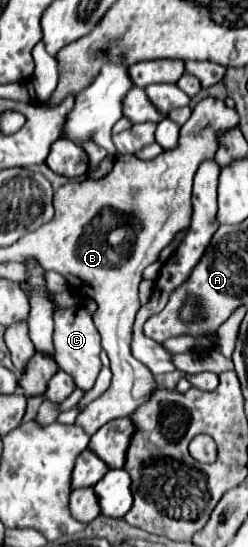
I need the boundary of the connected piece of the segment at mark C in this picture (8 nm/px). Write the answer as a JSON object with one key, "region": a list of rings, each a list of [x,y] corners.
{"region":[[[64,308],[54,310],[54,348],[56,348],[56,364],[60,370],[68,372],[76,386],[82,390],[90,390],[94,380],[102,368],[100,364],[100,334],[92,322],[92,316],[86,308]]]}

